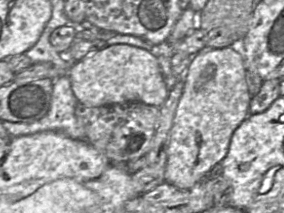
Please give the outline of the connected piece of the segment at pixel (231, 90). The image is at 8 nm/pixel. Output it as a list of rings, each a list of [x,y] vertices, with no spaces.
[[[238,45],[217,49],[204,47],[192,56],[184,74],[184,89],[169,134],[165,182],[180,189],[190,189],[203,181],[210,170],[227,155],[233,132],[250,114],[251,97],[246,82],[243,54]]]

